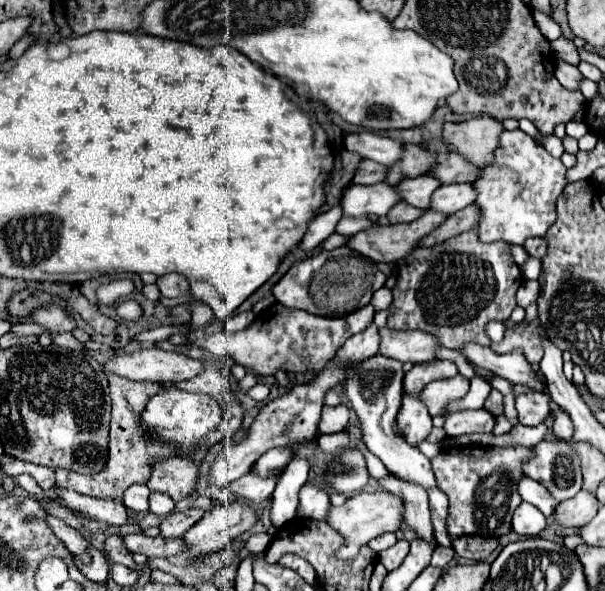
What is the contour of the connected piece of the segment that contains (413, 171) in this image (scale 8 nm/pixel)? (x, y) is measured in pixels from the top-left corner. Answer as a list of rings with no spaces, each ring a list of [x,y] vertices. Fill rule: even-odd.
[[[409,144],[403,148],[403,156],[399,158],[399,162],[395,162],[395,166],[387,168],[385,182],[393,186],[395,182],[399,182],[403,178],[427,174],[433,166],[435,166],[435,158],[425,148]]]

